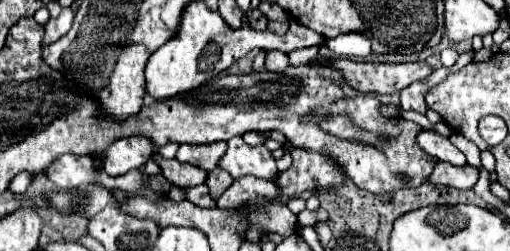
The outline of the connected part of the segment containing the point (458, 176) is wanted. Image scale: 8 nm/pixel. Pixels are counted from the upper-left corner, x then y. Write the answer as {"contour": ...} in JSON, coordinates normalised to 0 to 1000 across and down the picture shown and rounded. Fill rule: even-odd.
{"contour":[[[855,645],[851,685],[843,701],[847,733],[867,733],[878,749],[898,749],[898,757],[922,757],[939,709],[939,677],[922,653],[910,653],[902,669],[878,653],[878,645]]]}

